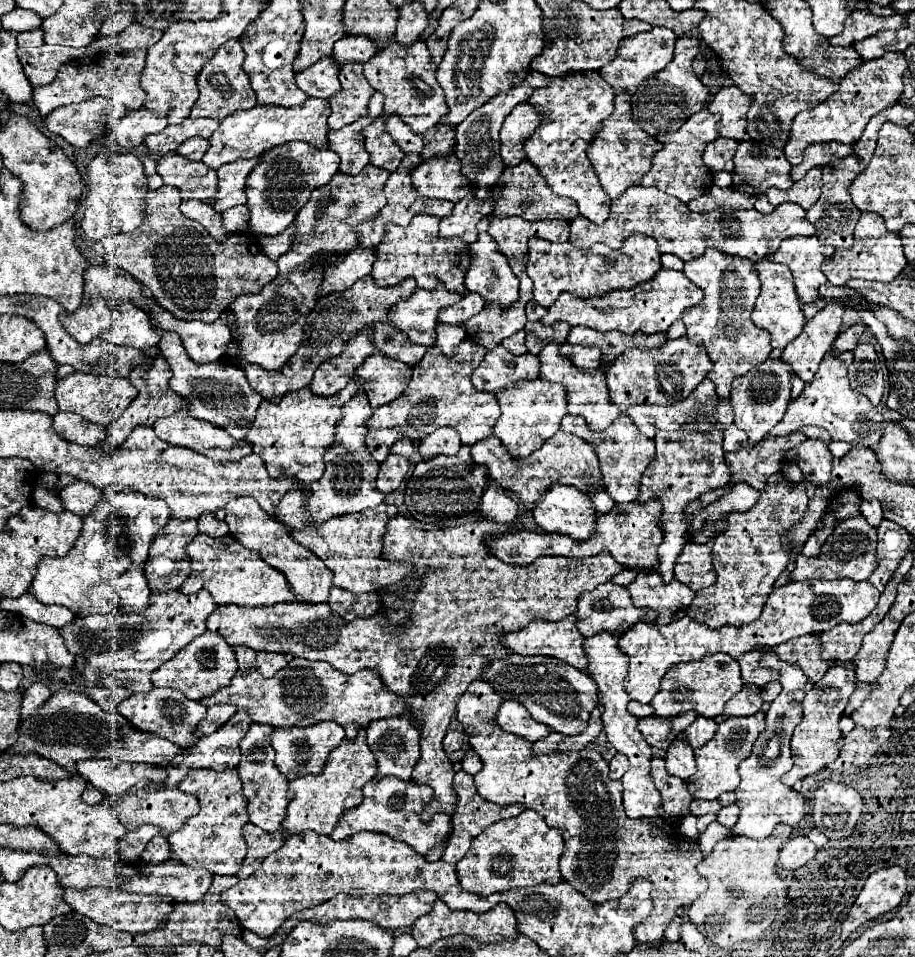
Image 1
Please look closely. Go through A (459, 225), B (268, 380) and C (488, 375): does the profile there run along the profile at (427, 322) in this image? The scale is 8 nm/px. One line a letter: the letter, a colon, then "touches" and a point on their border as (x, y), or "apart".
A: apart
B: touches (393, 323)
C: apart

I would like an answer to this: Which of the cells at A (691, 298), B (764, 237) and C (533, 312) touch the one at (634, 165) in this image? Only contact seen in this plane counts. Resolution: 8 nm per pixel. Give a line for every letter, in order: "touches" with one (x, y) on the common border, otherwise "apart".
A: apart
B: touches (626, 189)
C: apart

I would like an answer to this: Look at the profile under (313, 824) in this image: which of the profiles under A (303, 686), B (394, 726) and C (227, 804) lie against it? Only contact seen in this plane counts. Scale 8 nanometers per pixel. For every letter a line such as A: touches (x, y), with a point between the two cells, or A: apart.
A: touches (356, 735)
B: touches (371, 751)
C: apart

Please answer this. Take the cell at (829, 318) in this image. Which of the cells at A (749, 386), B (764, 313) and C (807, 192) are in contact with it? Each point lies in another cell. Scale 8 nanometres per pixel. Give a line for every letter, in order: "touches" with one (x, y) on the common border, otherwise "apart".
A: touches (789, 364)
B: touches (796, 336)
C: apart

